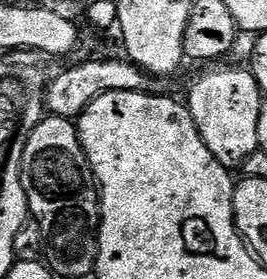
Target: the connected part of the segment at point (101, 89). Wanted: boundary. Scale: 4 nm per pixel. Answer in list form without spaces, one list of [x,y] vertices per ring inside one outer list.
[[[127,59],[87,61],[71,67],[50,80],[47,89],[46,108],[57,116],[73,119],[82,114],[96,97],[107,92],[145,92],[147,95],[164,95],[168,92],[166,78],[148,74]]]

